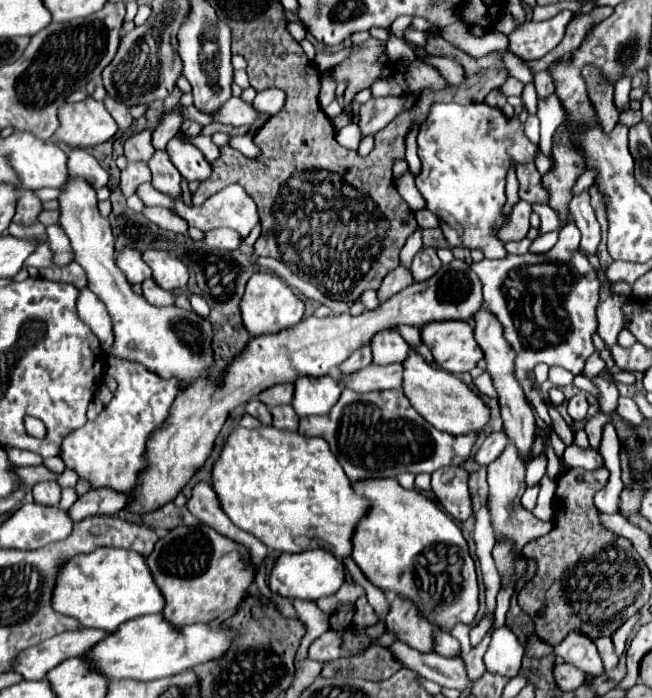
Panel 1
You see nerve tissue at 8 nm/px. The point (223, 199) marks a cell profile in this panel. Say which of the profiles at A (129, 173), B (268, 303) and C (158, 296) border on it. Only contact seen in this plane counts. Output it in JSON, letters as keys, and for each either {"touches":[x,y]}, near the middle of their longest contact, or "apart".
{"A":{"touches":[141,184]},"B":"apart","C":"apart"}

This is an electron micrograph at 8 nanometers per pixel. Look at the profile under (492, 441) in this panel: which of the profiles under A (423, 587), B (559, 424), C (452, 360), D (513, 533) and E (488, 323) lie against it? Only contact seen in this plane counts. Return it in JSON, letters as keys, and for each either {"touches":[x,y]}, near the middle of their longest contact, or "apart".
{"A":"apart","B":"apart","C":"apart","D":{"touches":[499,455]},"E":{"touches":[506,435]}}

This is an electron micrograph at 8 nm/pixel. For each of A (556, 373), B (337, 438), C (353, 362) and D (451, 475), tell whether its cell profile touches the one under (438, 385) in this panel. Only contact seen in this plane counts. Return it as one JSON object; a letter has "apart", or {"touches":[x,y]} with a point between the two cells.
{"A":"apart","B":{"touches":[427,420]},"C":"apart","D":"apart"}

